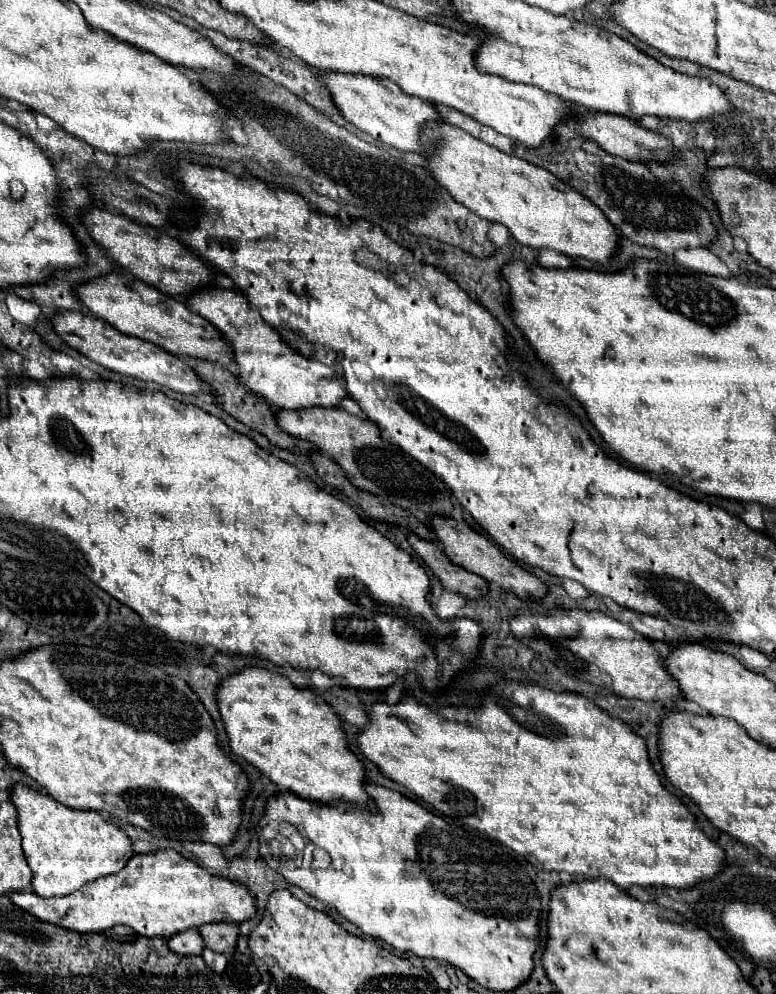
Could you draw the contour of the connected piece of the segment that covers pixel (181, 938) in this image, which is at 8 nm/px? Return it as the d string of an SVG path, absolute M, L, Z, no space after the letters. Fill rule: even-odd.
M189 928L189 930L183 930L181 934L171 936L167 940L167 946L175 954L183 954L183 956L191 956L191 954L201 954L203 952L203 940L201 940L197 928Z

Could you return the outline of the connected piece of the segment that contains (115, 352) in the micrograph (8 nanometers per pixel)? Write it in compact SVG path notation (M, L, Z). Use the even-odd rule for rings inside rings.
M63 310L53 318L53 326L55 326L57 334L63 336L63 340L71 348L75 348L83 356L87 356L89 360L93 360L105 368L119 372L121 376L155 382L155 384L161 384L161 386L167 386L167 388L179 392L179 394L213 394L213 388L209 384L203 384L201 378L197 378L197 374L189 362L165 352L163 348L159 348L147 340L121 334L113 326L109 326L109 322L105 322L101 318L95 318L95 316L89 316L83 312Z

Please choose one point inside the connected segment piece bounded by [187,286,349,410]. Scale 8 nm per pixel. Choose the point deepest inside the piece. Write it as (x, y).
(266, 366)

